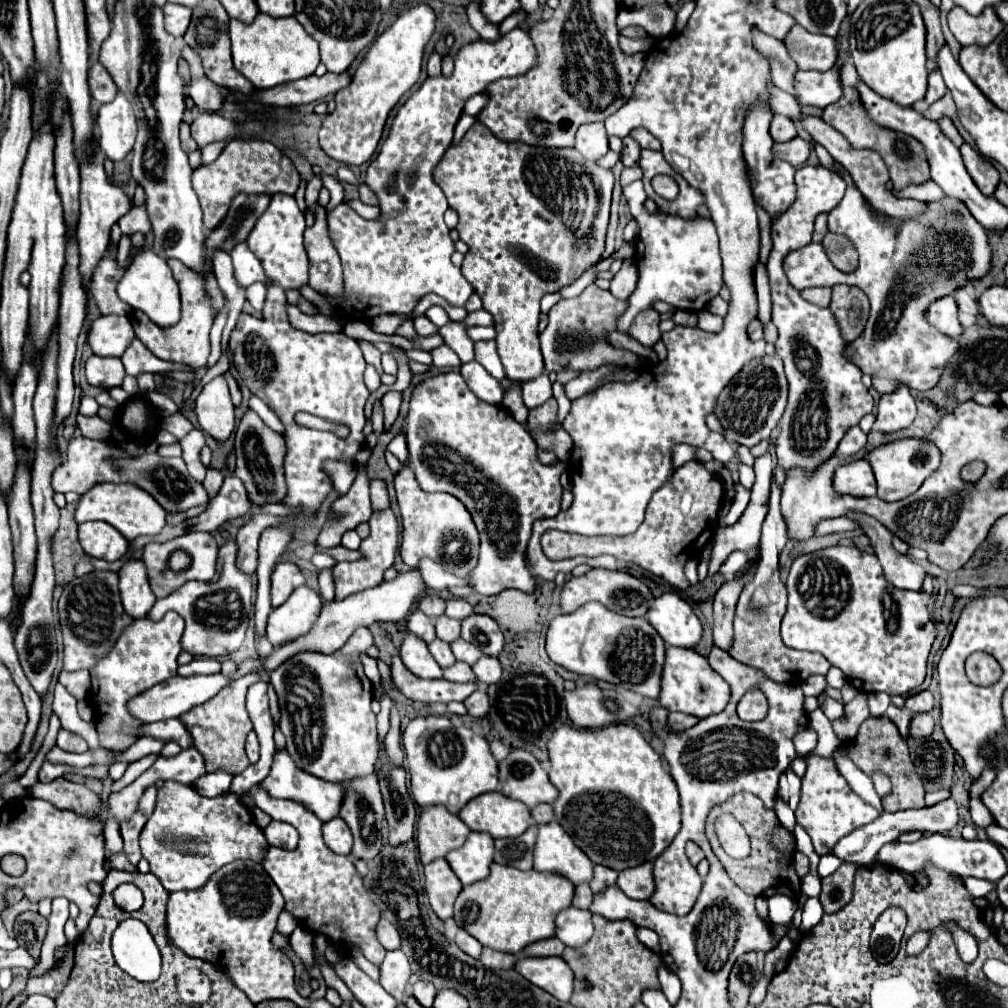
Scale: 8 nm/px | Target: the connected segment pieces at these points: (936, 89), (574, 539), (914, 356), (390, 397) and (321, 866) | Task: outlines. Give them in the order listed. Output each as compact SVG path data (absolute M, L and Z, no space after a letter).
M937 68L931 70L931 74L929 74L929 90L927 90L927 94L925 94L925 102L927 102L927 104L933 104L935 100L939 100L939 98L945 94L945 90L947 90L947 86L945 86L945 82L943 82L941 72L939 72Z
M691 460L677 468L677 474L673 474L673 482L669 482L669 486L663 486L661 490L657 490L657 494L653 494L647 506L645 520L637 532L629 536L581 536L549 530L541 538L541 546L545 556L551 560L611 554L617 560L633 562L643 570L661 576L677 590L687 590L691 584L683 574L685 560L697 558L701 550L709 544L709 538L717 528L721 498L723 484L717 478L717 474L701 470L701 466L697 466L697 462Z
M847 188L845 198L837 208L829 212L829 230L835 234L845 234L855 250L859 252L859 266L855 272L841 272L837 270L831 260L829 260L821 243L810 243L809 245L793 250L791 254L785 256L783 268L789 278L789 282L797 288L811 288L811 286L833 286L833 284L851 284L861 288L871 302L871 314L865 326L863 336L853 340L849 348L845 350L845 356L861 368L863 374L873 376L873 388L883 394L883 392L893 392L899 382L903 382L909 388L915 388L918 391L925 391L927 388L933 388L943 374L943 366L949 360L949 356L957 350L957 342L929 326L923 318L925 306L933 302L933 298L947 296L951 294L957 286L961 286L965 272L967 280L985 276L991 266L991 248L987 242L987 234L983 226L969 214L967 206L963 202L957 202L953 198L945 198L943 202L933 202L929 204L929 220L921 218L919 222L905 222L905 240L895 240L889 230L881 230L877 226L877 220L871 216L869 208L865 206L863 196L855 188Z
M389 391L381 399L384 412L384 431L388 431L396 421L402 403L402 393Z
M257 786L251 788L255 807L261 809L272 819L293 824L299 830L299 844L295 850L279 850L275 846L267 846L261 858L261 866L265 872L273 878L277 888L281 890L285 898L285 912L295 916L299 924L303 924L309 930L315 930L329 938L333 946L339 946L339 950L345 954L349 946L355 946L363 952L363 956L381 966L385 958L385 948L379 944L375 936L375 926L379 922L379 910L369 898L361 876L357 874L353 862L347 856L335 854L327 848L323 840L323 822L315 818L309 810L295 802L275 800L269 798L263 790Z

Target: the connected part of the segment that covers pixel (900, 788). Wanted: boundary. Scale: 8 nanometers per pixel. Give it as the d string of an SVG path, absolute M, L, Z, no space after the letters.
M869 716L869 718L861 724L857 738L855 738L853 742L845 744L843 752L845 752L865 774L871 776L871 774L875 774L877 770L887 774L887 778L889 778L891 784L893 784L893 790L883 796L883 810L885 810L885 812L897 812L897 810L921 808L921 806L923 806L925 790L923 790L921 780L919 780L917 774L915 774L915 766L911 764L907 742L905 742L905 738L899 734L897 726L895 726L889 718L885 718L885 716L881 716L881 718Z

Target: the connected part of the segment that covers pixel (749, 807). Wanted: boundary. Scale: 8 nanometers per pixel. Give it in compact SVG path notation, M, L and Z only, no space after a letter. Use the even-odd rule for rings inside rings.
M737 794L737 796L733 796L731 800L727 800L727 802L719 804L719 806L715 806L715 808L709 812L709 818L707 818L707 838L709 838L709 842L711 842L711 848L713 848L715 856L717 856L717 858L721 860L721 864L725 866L727 874L733 878L733 882L735 882L743 892L747 892L747 894L751 894L751 896L761 896L761 898L763 898L763 896L769 898L771 894L779 892L781 888L785 888L785 886L789 886L789 884L791 884L791 890L797 886L797 884L795 884L797 880L791 878L791 876L795 874L795 868L793 868L793 852L779 856L779 850L771 844L771 834L777 832L777 830L781 830L781 828L783 828L783 826L781 826L781 822L777 820L777 814L775 814L773 810L769 810L769 808L761 802L761 798L757 798L757 796L753 796L753 794ZM719 814L731 814L731 816L735 816L735 818L741 822L741 826L745 828L747 836L751 838L751 854L749 854L747 858L735 860L735 858L727 856L725 850L721 848L719 838L717 838L717 834L715 834L715 820L717 820ZM781 874L789 874L789 880L785 880Z

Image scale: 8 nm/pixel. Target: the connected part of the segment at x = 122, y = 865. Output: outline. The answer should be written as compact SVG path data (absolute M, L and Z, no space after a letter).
M121 852L117 856L111 856L111 854L107 854L107 856L109 856L109 862L111 862L111 868L117 868L117 870L135 870L135 866L129 864L129 860L125 858L125 852Z

